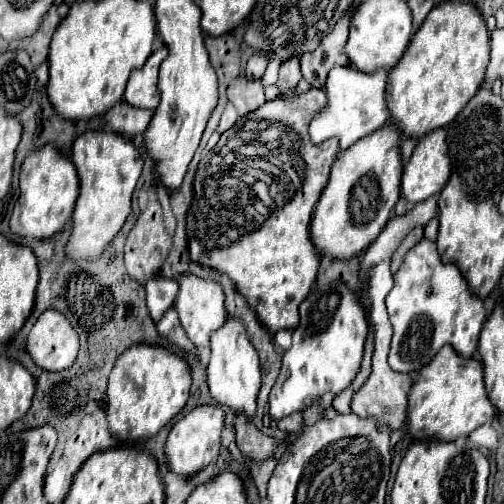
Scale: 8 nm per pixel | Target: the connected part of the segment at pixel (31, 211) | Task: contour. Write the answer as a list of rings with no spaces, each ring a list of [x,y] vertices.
[[[44,145],[26,155],[20,169],[20,197],[10,219],[12,233],[20,237],[48,239],[70,223],[74,199],[78,197],[78,177],[68,157],[58,153],[54,145]]]

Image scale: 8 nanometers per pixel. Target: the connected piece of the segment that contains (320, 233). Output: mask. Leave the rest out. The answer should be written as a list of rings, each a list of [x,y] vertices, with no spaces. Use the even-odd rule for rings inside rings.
[[[386,123],[386,127],[380,127],[342,151],[332,165],[330,181],[318,199],[310,223],[310,237],[316,249],[340,261],[366,251],[392,215],[400,197],[400,177],[400,131],[394,123]]]

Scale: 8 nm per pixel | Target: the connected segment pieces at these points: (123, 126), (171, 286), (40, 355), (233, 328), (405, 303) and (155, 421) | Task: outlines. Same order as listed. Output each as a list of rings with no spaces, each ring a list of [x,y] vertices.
[[[120,101],[118,105],[114,105],[108,113],[106,113],[106,121],[110,125],[110,129],[126,139],[132,139],[138,133],[144,133],[144,129],[148,127],[152,119],[152,111],[150,109],[134,109],[128,103]]]
[[[156,275],[150,281],[146,281],[144,287],[146,287],[146,301],[148,301],[150,317],[156,323],[174,305],[176,295],[178,295],[178,281]]]
[[[44,311],[28,333],[26,351],[46,371],[72,367],[78,355],[78,335],[60,311]]]
[[[228,317],[226,319],[226,327],[220,327],[218,331],[214,331],[214,335],[210,337],[210,361],[208,361],[208,387],[212,397],[230,407],[234,413],[244,413],[248,417],[248,421],[254,419],[256,415],[256,399],[258,399],[258,391],[260,391],[260,363],[258,363],[258,353],[252,347],[252,343],[246,337],[246,329],[242,327],[242,323],[238,323],[238,319]]]
[[[420,239],[394,273],[394,287],[386,295],[388,315],[394,327],[388,363],[394,371],[412,373],[422,369],[438,353],[442,345],[452,345],[458,355],[470,357],[478,347],[478,337],[486,321],[480,299],[470,295],[470,287],[454,263],[442,263],[436,243]]]
[[[134,345],[126,349],[108,379],[108,425],[110,433],[122,443],[136,443],[154,437],[170,419],[174,419],[188,401],[190,393],[188,363],[154,345]]]

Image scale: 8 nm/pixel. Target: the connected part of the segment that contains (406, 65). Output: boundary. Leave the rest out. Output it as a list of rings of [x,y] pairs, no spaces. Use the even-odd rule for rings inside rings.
[[[442,1],[416,31],[402,59],[390,67],[386,107],[406,137],[422,139],[432,129],[456,119],[476,95],[490,57],[490,33],[482,13],[470,3]]]

